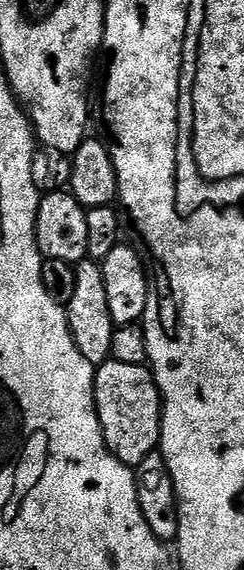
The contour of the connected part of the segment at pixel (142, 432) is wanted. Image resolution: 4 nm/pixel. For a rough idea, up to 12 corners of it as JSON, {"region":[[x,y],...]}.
{"region":[[146,365],[97,366],[106,446],[137,467],[162,440],[162,395]]}

